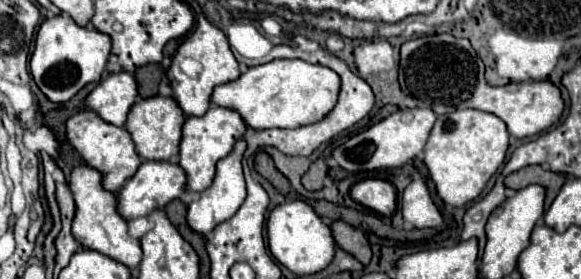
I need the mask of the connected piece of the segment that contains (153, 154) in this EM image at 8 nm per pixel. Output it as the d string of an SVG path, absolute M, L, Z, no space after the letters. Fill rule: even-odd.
M154 96L154 98L146 98L146 100L138 100L128 114L126 120L126 130L130 132L134 146L136 146L136 154L144 160L160 160L160 162L172 162L178 158L178 146L182 140L182 126L184 126L184 112L178 108L178 104L172 98L162 98L162 96Z

